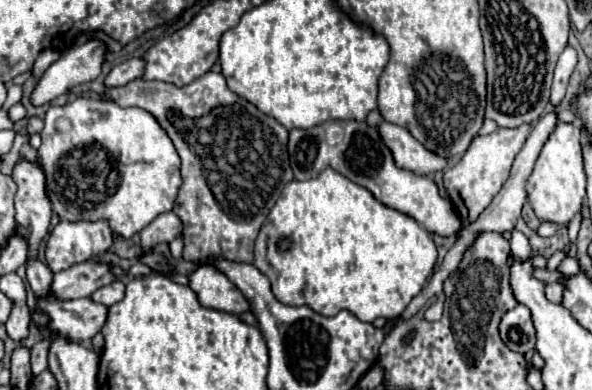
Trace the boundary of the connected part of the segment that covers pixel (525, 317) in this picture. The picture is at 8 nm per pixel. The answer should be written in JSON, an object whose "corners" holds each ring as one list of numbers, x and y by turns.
{"corners":[[516,305,502,317,500,323,502,341,516,353,528,353,536,347,536,329,532,325,532,315,526,305]]}

